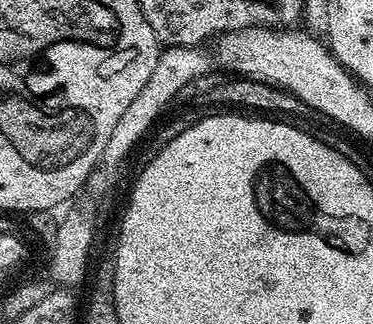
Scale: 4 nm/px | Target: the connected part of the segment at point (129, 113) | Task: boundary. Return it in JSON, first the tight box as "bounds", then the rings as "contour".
{"bounds":[101,47,211,171],"contour":[[[165,47],[157,57],[155,68],[152,70],[150,77],[147,79],[147,85],[143,85],[143,89],[139,91],[138,97],[131,102],[126,112],[122,117],[119,117],[118,124],[111,131],[111,137],[108,138],[107,145],[104,146],[104,151],[101,154],[102,168],[109,171],[115,170],[123,159],[134,149],[135,145],[146,138],[146,135],[152,130],[152,127],[158,122],[159,116],[163,109],[182,91],[188,88],[189,84],[194,80],[208,74],[211,70],[211,57],[203,47]]]}

